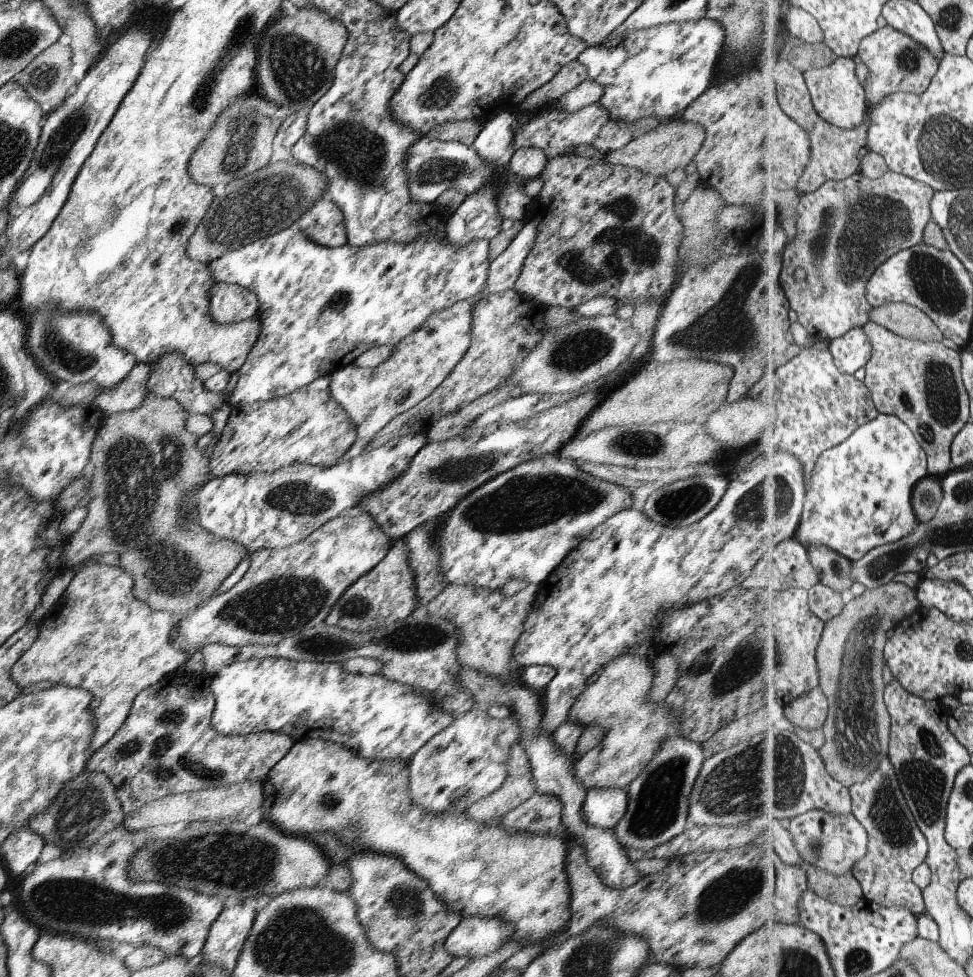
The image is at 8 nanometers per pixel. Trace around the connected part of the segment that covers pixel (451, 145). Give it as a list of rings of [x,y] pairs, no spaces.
[[[421,135],[417,141],[404,152],[404,170],[407,175],[406,187],[409,198],[416,203],[431,203],[443,190],[456,188],[459,192],[464,192],[465,197],[481,186],[482,182],[488,181],[492,169],[478,158],[477,153],[471,145],[466,146],[457,141],[440,141],[430,139],[427,135]]]

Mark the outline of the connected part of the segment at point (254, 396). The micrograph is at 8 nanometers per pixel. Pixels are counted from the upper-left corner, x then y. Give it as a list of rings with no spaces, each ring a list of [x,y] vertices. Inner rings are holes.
[[[447,214],[443,219],[436,222],[436,228],[429,231],[424,237],[416,236],[411,242],[404,245],[397,241],[383,241],[372,242],[372,244],[354,247],[345,243],[338,247],[326,247],[318,245],[316,242],[310,241],[299,229],[298,226],[293,224],[286,229],[279,232],[268,234],[265,238],[249,241],[243,246],[224,250],[217,258],[210,260],[205,266],[213,282],[229,283],[232,285],[239,285],[251,293],[255,293],[258,298],[258,312],[257,318],[261,323],[260,334],[256,343],[251,347],[247,353],[246,359],[243,364],[237,369],[237,382],[236,387],[228,398],[228,404],[233,407],[246,406],[255,401],[266,401],[277,397],[285,396],[312,380],[319,378],[319,376],[329,375],[333,371],[339,370],[341,367],[351,364],[359,354],[371,349],[374,346],[395,346],[404,336],[411,334],[417,330],[421,323],[429,318],[430,315],[435,314],[437,311],[445,310],[452,304],[459,301],[464,301],[473,295],[476,295],[482,288],[486,279],[486,270],[488,267],[488,240],[479,239],[471,241],[466,245],[454,249],[452,244],[445,236],[445,226]]]

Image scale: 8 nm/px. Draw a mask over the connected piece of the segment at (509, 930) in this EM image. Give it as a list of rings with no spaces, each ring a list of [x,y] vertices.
[[[473,915],[461,918],[446,936],[443,946],[452,957],[480,959],[499,950],[513,932],[514,928],[499,917]]]

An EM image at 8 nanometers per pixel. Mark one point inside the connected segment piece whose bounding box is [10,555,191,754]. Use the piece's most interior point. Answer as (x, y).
(97, 636)

